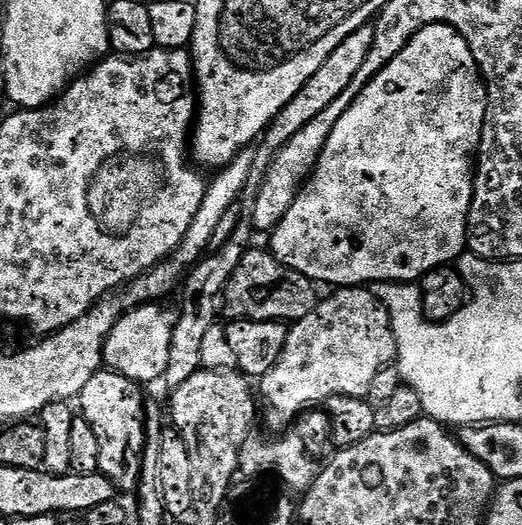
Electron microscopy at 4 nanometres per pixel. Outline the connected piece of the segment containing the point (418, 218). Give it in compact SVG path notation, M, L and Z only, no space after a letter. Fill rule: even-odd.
M431 23L414 36L372 80L360 90L359 102L353 106L330 133L316 169L307 183L300 189L300 196L290 205L290 213L270 232L270 250L282 265L302 273L317 285L333 283L333 288L358 287L374 283L411 283L423 280L425 275L459 260L468 245L468 214L472 208L472 188L474 186L474 160L486 139L486 124L490 119L488 84L480 73L474 53L459 26L450 23Z

